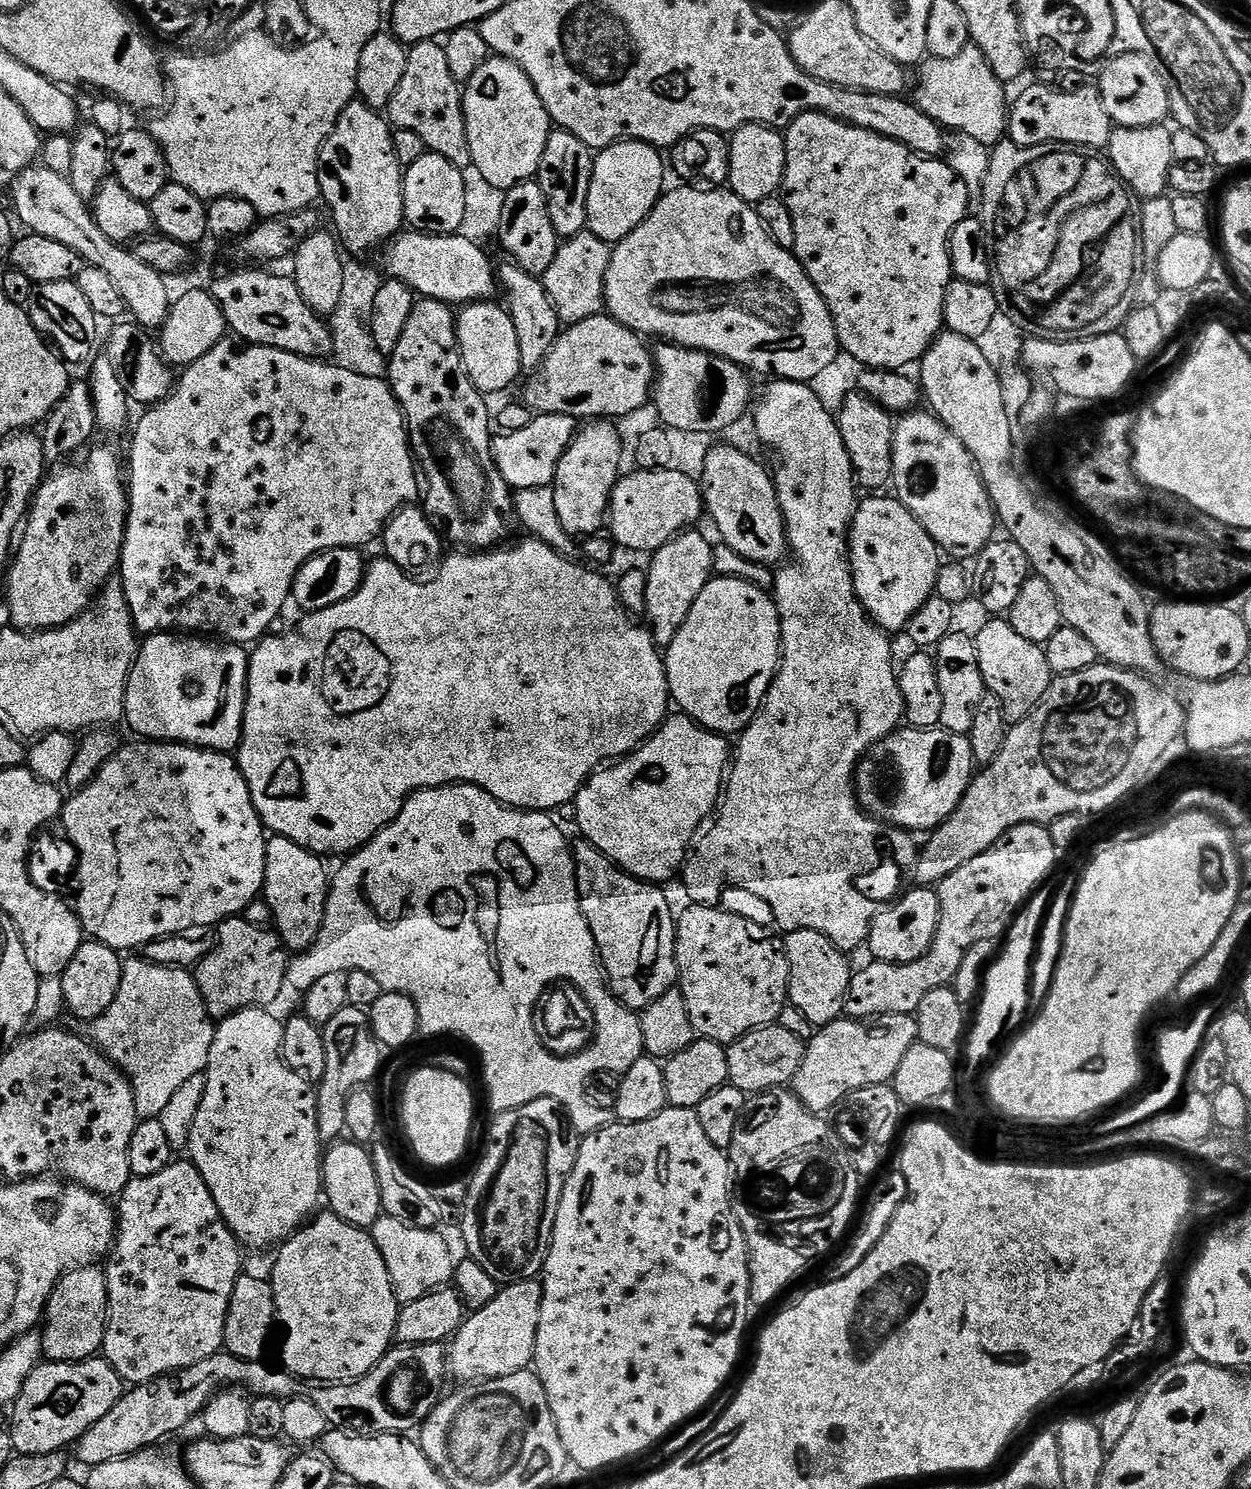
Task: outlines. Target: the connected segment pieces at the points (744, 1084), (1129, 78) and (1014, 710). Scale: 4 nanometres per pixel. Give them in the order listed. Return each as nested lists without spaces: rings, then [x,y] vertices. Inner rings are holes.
[[[779,1023],[770,1024],[767,1028],[756,1028],[727,1045],[728,1083],[746,1094],[763,1094],[771,1088],[791,1085],[802,1066],[805,1047],[805,1041],[794,1038],[794,1034],[781,1028]]]
[[[1127,52],[1121,56],[1112,56],[1103,68],[1104,73],[1100,76],[1098,87],[1104,98],[1106,114],[1110,114],[1113,125],[1121,128],[1141,128],[1164,124],[1169,119],[1170,105],[1166,86],[1148,56]]]
[[[1007,619],[989,620],[992,621],[982,625],[980,633],[975,633],[974,636],[984,687],[1002,698],[1002,706],[1009,721],[1022,720],[1032,713],[1033,708],[1048,693],[1048,687],[1052,685],[1054,677],[1041,645],[1022,638],[1022,634],[1018,634],[1018,630],[1014,630],[1014,626],[1008,623]]]

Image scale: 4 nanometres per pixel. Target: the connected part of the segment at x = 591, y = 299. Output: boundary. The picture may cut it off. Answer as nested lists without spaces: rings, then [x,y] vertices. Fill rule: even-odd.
[[[587,230],[577,236],[567,237],[557,247],[554,262],[550,262],[550,270],[544,272],[542,279],[546,294],[550,294],[550,302],[554,302],[554,310],[558,310],[561,321],[585,320],[591,316],[599,316],[605,311],[606,270],[611,261],[610,245]]]

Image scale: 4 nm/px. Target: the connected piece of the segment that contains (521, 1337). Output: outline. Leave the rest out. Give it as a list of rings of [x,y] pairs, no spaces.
[[[539,1279],[519,1280],[516,1284],[501,1287],[494,1302],[475,1309],[460,1325],[455,1336],[451,1337],[450,1347],[447,1349],[449,1373],[453,1377],[456,1375],[460,1382],[483,1382],[525,1371],[533,1363],[536,1354],[538,1318],[542,1314],[543,1301],[544,1286]]]

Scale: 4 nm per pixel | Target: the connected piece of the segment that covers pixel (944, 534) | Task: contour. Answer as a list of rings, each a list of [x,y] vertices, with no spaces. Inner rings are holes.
[[[913,410],[903,413],[903,415],[895,421],[892,430],[892,479],[890,484],[891,487],[896,487],[896,492],[894,491],[895,499],[899,500],[902,506],[906,506],[906,510],[910,510],[914,514],[914,518],[918,518],[918,522],[926,530],[926,534],[930,534],[930,538],[935,542],[936,547],[940,549],[941,553],[948,555],[949,552],[949,554],[952,555],[949,557],[955,558],[960,562],[968,562],[976,557],[986,545],[991,544],[994,537],[997,535],[998,517],[996,515],[996,509],[992,507],[992,499],[988,497],[988,491],[984,488],[984,480],[980,477],[980,472],[976,468],[974,458],[966,450],[962,438],[958,438],[954,435],[943,422],[936,419],[931,411],[920,411],[921,410]]]

